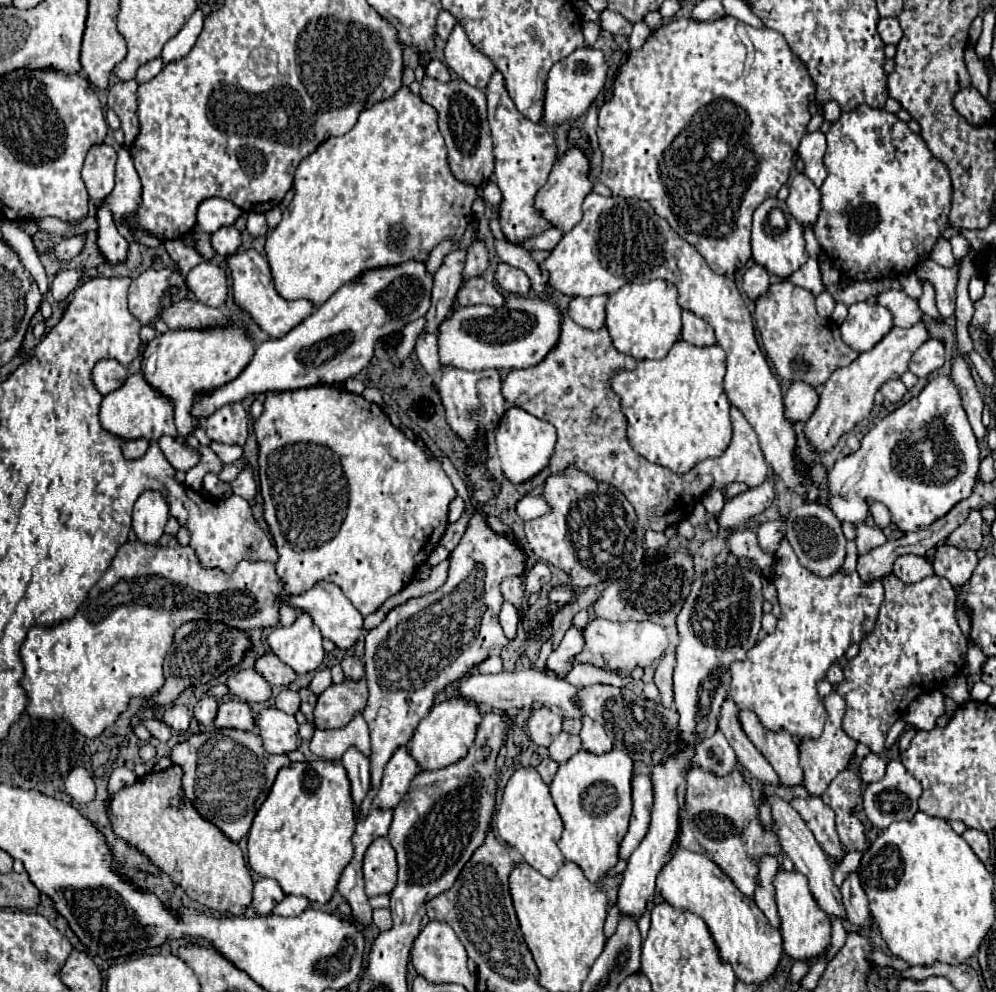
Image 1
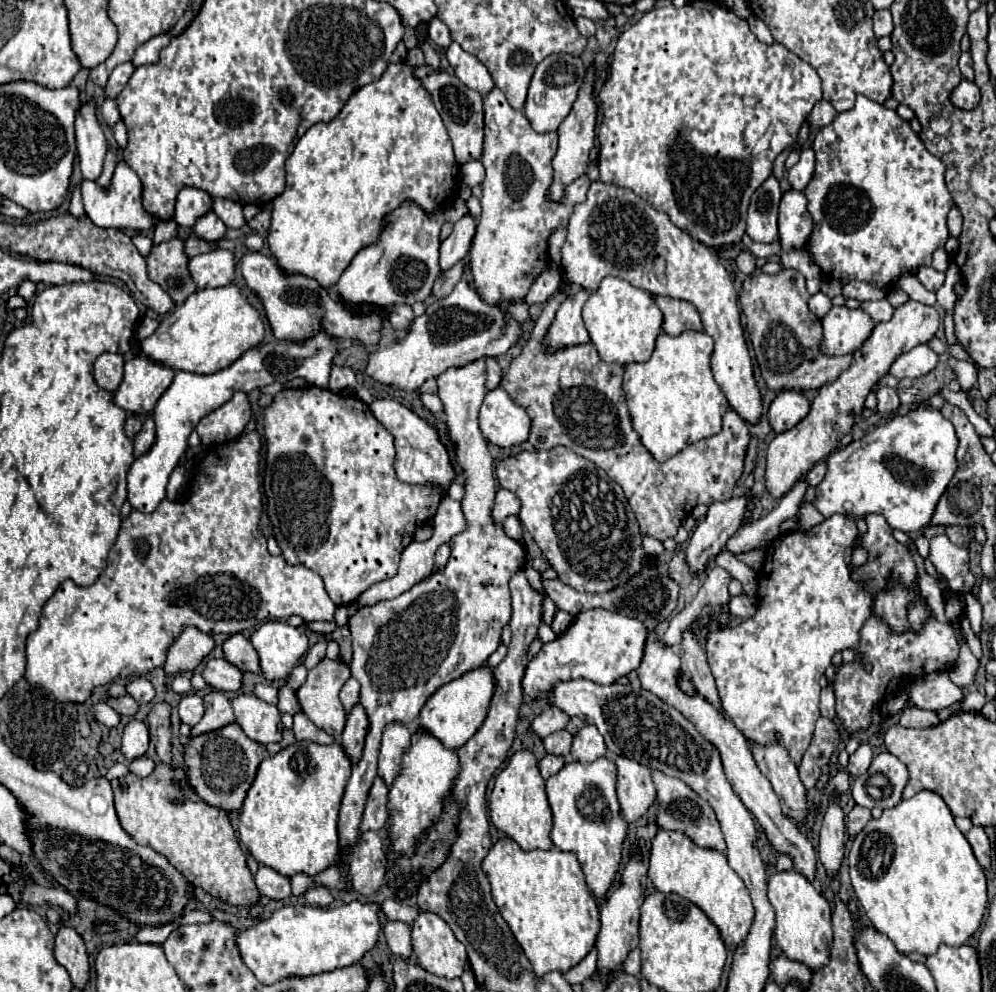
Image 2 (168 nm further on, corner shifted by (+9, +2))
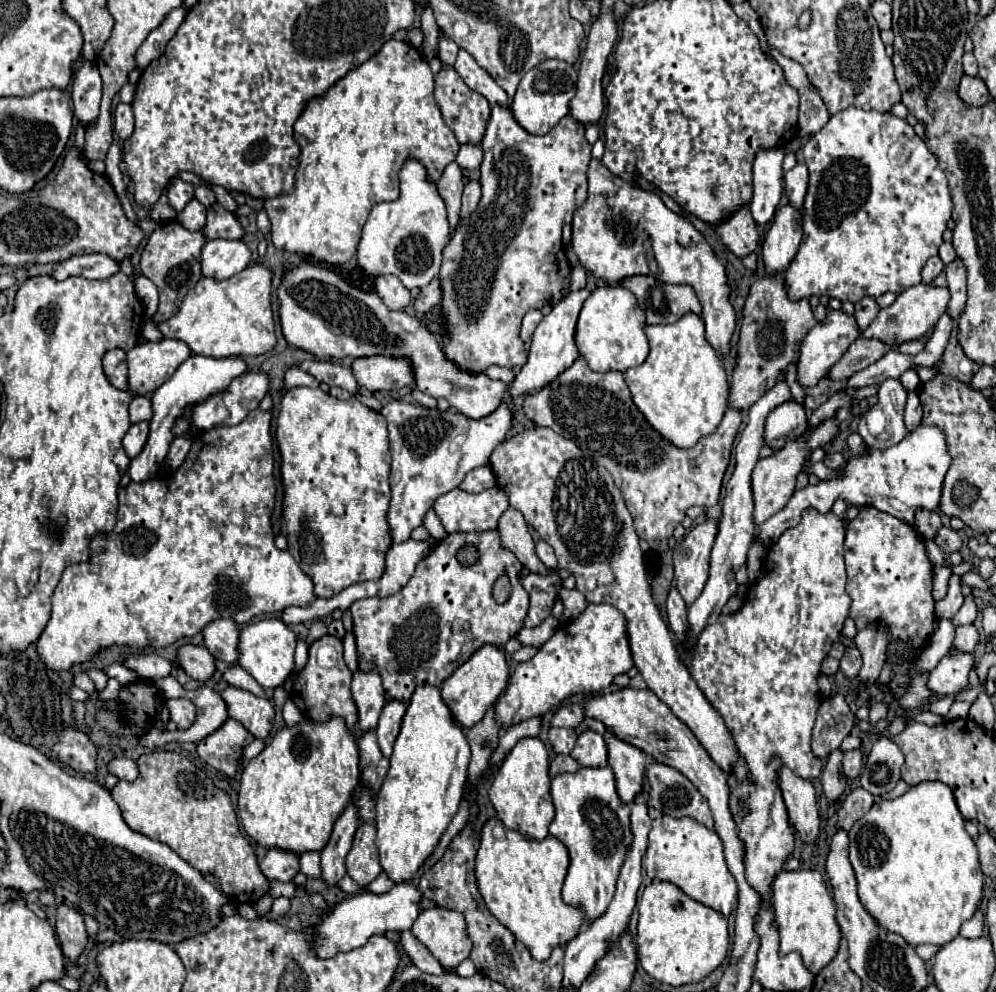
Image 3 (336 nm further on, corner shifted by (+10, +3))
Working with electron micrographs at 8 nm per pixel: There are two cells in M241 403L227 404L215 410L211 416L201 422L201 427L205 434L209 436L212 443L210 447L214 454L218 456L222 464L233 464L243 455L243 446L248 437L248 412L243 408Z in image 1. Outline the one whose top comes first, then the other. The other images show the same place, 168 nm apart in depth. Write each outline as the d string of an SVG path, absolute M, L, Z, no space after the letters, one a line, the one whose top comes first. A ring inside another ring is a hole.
M241 403L227 404L201 422L212 442L244 446L248 437L248 412Z
M212 442L210 444L212 451L214 454L218 456L220 462L222 464L233 464L236 460L239 460L243 455L243 447L242 446L228 446L227 444L220 444L217 442Z

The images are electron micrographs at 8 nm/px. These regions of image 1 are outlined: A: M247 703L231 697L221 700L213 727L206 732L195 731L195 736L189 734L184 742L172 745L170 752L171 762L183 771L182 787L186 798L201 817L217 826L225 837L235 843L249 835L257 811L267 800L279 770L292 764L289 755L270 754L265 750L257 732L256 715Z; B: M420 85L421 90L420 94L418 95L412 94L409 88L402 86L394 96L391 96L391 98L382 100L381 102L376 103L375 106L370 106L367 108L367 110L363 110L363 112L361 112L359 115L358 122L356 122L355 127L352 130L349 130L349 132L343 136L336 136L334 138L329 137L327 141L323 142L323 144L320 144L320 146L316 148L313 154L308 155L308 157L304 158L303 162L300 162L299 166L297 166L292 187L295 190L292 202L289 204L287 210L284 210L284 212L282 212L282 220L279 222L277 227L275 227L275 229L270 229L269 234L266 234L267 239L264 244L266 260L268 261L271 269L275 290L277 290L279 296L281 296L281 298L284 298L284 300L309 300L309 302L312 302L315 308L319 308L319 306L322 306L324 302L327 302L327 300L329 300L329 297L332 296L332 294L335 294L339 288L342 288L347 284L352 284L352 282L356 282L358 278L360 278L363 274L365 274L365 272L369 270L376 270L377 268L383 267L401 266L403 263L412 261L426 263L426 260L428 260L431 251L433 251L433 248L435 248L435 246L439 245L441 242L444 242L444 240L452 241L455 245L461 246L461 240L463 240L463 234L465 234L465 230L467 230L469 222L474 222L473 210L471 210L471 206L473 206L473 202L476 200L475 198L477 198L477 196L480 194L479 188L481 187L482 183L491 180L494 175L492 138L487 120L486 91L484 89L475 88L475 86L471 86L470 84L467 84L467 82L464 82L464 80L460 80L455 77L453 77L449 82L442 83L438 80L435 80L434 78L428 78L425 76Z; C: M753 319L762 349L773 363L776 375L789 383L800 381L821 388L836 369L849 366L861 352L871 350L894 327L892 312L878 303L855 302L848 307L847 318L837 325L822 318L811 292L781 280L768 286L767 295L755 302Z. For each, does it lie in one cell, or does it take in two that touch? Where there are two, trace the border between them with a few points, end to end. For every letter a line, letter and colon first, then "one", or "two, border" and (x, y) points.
A: two, border (212, 727), (234, 728), (256, 731)
B: two, border (418, 94), (436, 111), (435, 123), (443, 138), (450, 172), (459, 181), (478, 188)
C: two, border (839, 325), (838, 329), (842, 339), (859, 353)

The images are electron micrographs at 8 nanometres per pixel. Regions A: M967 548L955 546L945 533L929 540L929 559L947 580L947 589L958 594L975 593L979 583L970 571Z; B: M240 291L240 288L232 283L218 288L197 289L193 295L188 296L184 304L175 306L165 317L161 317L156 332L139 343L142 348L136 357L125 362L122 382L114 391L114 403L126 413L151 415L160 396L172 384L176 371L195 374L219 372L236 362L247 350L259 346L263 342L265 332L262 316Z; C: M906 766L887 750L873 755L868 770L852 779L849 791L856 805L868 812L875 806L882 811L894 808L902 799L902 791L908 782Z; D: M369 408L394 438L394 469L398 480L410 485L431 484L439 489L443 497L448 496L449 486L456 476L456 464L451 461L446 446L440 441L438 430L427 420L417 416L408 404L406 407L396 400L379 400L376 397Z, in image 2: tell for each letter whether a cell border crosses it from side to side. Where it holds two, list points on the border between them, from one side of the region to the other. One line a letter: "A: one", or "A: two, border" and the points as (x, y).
A: one
B: two, border (139, 352), (149, 355), (175, 371)
C: one
D: one

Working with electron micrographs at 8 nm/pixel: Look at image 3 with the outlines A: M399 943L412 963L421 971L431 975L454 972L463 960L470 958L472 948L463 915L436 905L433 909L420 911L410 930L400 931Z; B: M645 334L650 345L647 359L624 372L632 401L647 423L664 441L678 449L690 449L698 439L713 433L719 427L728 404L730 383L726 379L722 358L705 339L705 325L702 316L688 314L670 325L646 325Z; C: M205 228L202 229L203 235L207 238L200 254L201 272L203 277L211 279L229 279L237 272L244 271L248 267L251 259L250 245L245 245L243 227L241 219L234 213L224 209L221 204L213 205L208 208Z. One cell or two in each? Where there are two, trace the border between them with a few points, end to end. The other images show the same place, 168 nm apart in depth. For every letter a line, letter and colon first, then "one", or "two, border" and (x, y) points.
A: two, border (409, 930), (427, 950), (445, 971)
B: one
C: two, border (244, 239), (213, 238), (207, 241)

